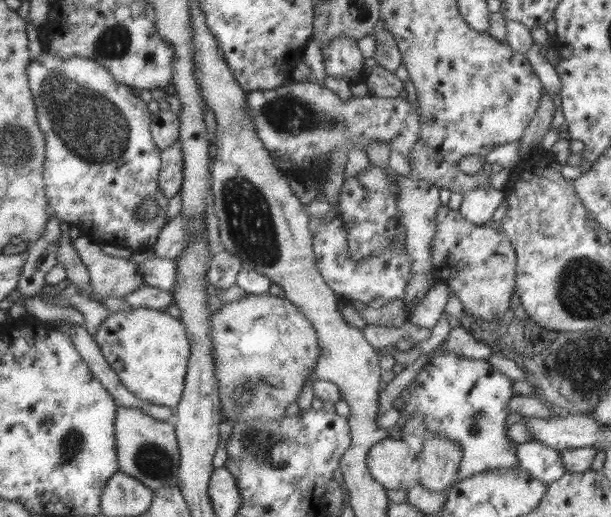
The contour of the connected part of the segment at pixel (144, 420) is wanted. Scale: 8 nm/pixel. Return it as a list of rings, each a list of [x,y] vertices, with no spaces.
[[[120,406],[115,418],[116,455],[121,472],[135,477],[151,490],[178,483],[179,445],[175,427],[167,421],[155,420],[140,409]]]

